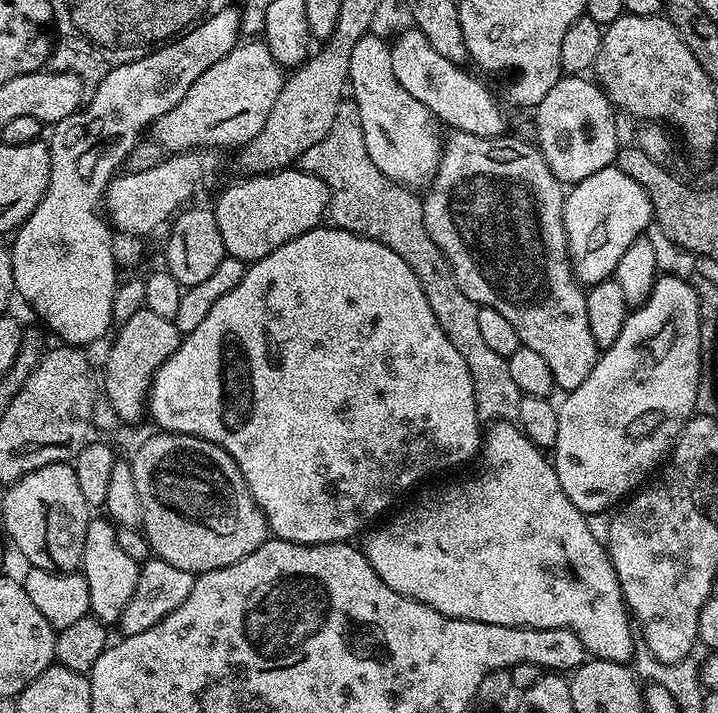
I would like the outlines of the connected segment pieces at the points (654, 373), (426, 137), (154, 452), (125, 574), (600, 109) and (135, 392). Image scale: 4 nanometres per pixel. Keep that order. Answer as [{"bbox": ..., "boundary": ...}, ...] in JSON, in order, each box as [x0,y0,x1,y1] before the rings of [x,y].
[{"bbox":[554,275,700,514],"boundary":[[[661,275],[656,281],[654,290],[650,290],[650,298],[646,298],[644,304],[633,307],[629,311],[626,322],[622,326],[622,334],[618,334],[618,342],[614,342],[614,346],[601,351],[596,359],[594,370],[590,370],[590,378],[586,378],[586,382],[582,382],[582,386],[578,386],[573,392],[567,393],[563,397],[564,401],[559,401],[558,442],[554,449],[554,467],[558,474],[558,482],[562,482],[562,490],[566,490],[566,498],[570,498],[570,502],[574,502],[574,506],[578,506],[580,512],[593,514],[592,512],[606,511],[611,504],[619,505],[625,498],[631,497],[647,481],[644,479],[656,467],[657,471],[665,457],[671,453],[673,444],[680,436],[680,431],[696,412],[695,395],[698,394],[700,380],[699,322],[699,296],[692,284],[685,277],[683,280],[680,276]]]},{"bbox":[350,34,444,190],"boundary":[[[365,34],[351,50],[350,96],[358,104],[366,148],[374,166],[389,180],[420,190],[431,183],[440,165],[444,145],[441,129],[429,108],[403,89],[394,75],[391,45],[374,34]]]},{"bbox":[130,430,269,574],"boundary":[[[163,430],[140,444],[140,449],[130,456],[134,470],[134,486],[138,486],[138,498],[142,501],[142,531],[148,537],[148,544],[159,559],[178,566],[193,574],[209,572],[236,564],[242,558],[254,554],[258,546],[269,539],[268,523],[242,478],[242,470],[226,454],[222,446],[206,442],[190,434],[178,434]]]},{"bbox":[80,518,141,626],"boundary":[[[107,518],[89,519],[86,530],[86,542],[82,550],[80,568],[86,578],[86,586],[90,590],[90,612],[106,626],[119,625],[122,610],[126,610],[126,602],[134,598],[134,590],[138,586],[141,565],[134,562],[118,546],[117,525]]]},{"bbox":[534,74,618,186],"boundary":[[[564,74],[561,75],[560,81],[551,88],[550,94],[546,94],[546,98],[542,98],[542,102],[537,104],[534,109],[534,121],[537,128],[537,140],[540,152],[546,158],[546,166],[550,166],[550,170],[554,174],[554,178],[558,178],[561,184],[565,186],[571,186],[582,182],[586,178],[590,178],[590,174],[598,174],[598,170],[603,168],[611,168],[617,163],[618,160],[618,148],[616,152],[616,116],[618,117],[617,109],[614,107],[611,100],[608,99],[603,88],[600,87],[599,83],[595,79],[589,78],[584,74]]]},{"bbox":[104,307,182,424],"boundary":[[[142,307],[130,318],[130,322],[119,325],[116,337],[111,337],[108,357],[104,360],[104,392],[108,395],[108,404],[116,411],[116,416],[132,424],[146,412],[148,389],[156,371],[163,366],[178,350],[182,334],[176,329],[175,320],[167,320],[154,314],[154,310]]]}]

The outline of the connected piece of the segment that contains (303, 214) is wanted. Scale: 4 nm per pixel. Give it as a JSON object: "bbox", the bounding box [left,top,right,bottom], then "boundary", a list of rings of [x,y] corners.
{"bbox":[214,167,328,262],"boundary":[[[299,167],[282,168],[278,172],[248,174],[244,180],[236,180],[214,203],[218,230],[222,234],[224,251],[229,256],[245,262],[266,258],[278,246],[306,234],[325,219],[328,211],[328,190],[314,173],[301,171]]]}

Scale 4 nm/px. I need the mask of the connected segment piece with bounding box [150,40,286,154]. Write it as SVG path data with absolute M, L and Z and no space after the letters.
M245 41L236 46L224 59L220 59L209 70L202 73L198 81L190 86L186 98L174 109L167 111L150 126L150 136L159 142L166 152L179 154L195 148L211 148L224 150L226 146L243 147L261 132L266 124L270 109L278 98L278 93L286 79L283 67L269 52L268 45L263 41Z

